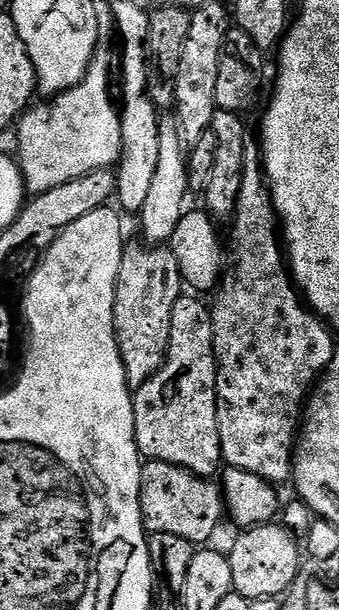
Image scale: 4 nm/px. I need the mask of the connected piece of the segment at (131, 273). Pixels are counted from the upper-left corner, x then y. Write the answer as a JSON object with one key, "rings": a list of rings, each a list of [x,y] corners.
{"rings":[[[129,241],[124,247],[114,304],[116,343],[120,345],[120,354],[128,370],[128,385],[132,388],[146,384],[146,380],[164,366],[168,357],[172,309],[182,297],[183,290],[180,289],[186,286],[180,275],[178,256],[174,256],[171,248],[164,244],[140,242]]]}

